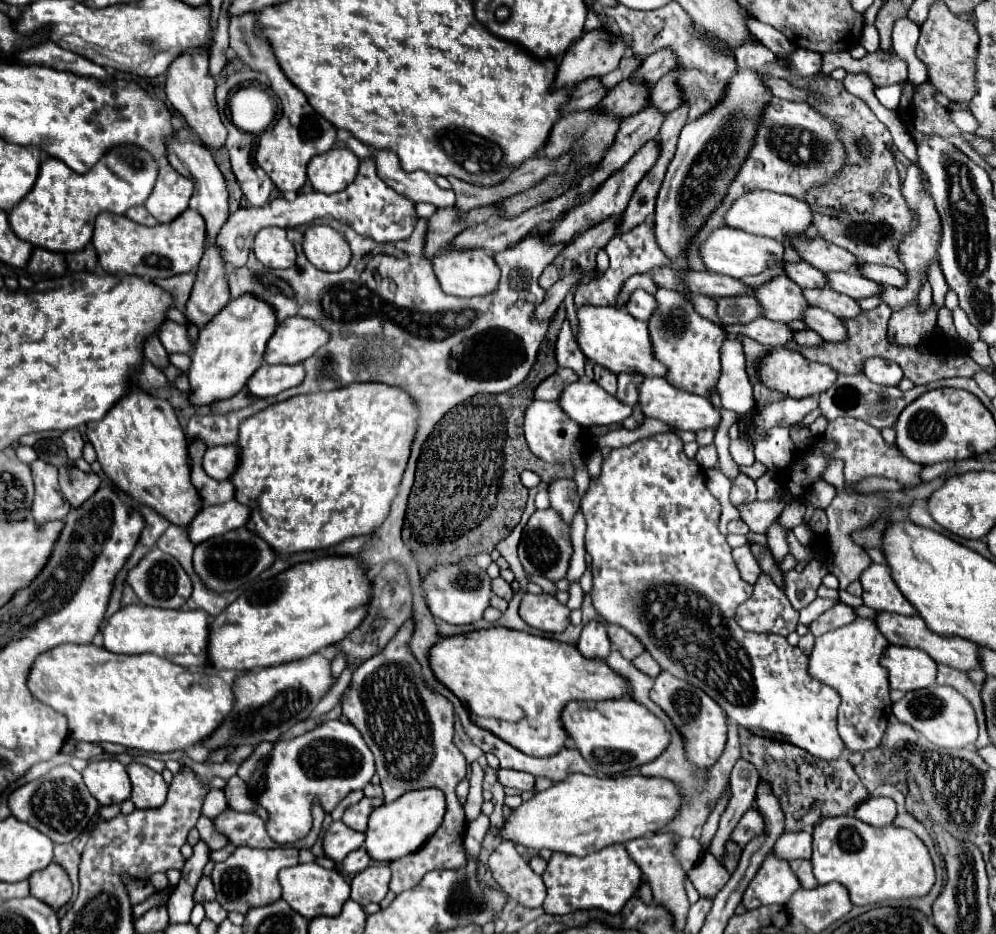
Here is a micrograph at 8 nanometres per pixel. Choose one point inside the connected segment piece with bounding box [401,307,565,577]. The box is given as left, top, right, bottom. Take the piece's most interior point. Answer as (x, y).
(467, 498)

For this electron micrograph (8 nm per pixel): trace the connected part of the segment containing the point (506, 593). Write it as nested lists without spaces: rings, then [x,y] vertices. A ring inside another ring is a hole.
[[[497,577],[497,579],[493,579],[493,581],[491,581],[491,591],[493,591],[495,595],[503,597],[505,601],[511,601],[511,597],[513,597],[513,591],[511,591],[511,585],[509,585],[507,581],[503,581],[501,577]]]

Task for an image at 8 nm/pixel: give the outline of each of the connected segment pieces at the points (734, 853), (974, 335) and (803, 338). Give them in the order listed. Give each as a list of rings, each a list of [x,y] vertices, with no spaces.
[[[733,841],[727,843],[723,865],[725,865],[725,869],[727,869],[729,873],[735,873],[735,867],[737,867],[737,863],[739,863],[739,859],[741,859],[741,851],[743,851],[743,849],[741,849],[739,845],[735,845]]]
[[[957,307],[957,309],[953,311],[953,319],[955,319],[955,329],[957,329],[959,337],[965,339],[967,344],[973,344],[977,342],[977,340],[980,340],[979,331],[977,331],[977,328],[967,319],[967,313],[965,313],[961,307]]]
[[[811,329],[793,331],[793,339],[795,339],[799,345],[803,345],[803,347],[817,347],[817,345],[823,343],[823,339],[821,339],[815,331],[811,331]]]

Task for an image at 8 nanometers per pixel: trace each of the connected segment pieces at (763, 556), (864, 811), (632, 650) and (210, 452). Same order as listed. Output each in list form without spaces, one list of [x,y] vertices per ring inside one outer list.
[[[749,543],[749,547],[751,547],[751,551],[753,551],[753,555],[757,557],[757,561],[759,561],[759,565],[761,565],[761,569],[781,587],[783,585],[783,579],[781,579],[781,573],[777,571],[777,567],[775,567],[775,563],[773,563],[773,557],[771,557],[771,553],[767,551],[767,547],[763,547],[763,545],[759,545],[759,543]]]
[[[869,797],[855,811],[857,819],[869,825],[875,825],[875,827],[893,823],[895,815],[897,815],[897,805],[889,797]]]
[[[607,625],[607,633],[613,643],[613,649],[619,649],[619,653],[629,661],[635,659],[641,651],[645,651],[645,647],[641,647],[641,641],[639,639],[635,641],[635,637],[621,629],[619,625]]]
[[[223,445],[207,449],[203,455],[203,471],[217,481],[225,481],[239,463],[239,449],[235,447],[237,445]]]

